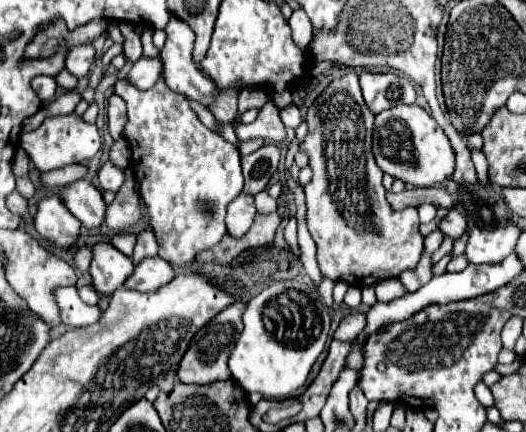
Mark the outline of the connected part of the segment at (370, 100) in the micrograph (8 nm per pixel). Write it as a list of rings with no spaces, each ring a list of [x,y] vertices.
[[[362,72],[360,88],[362,88],[366,104],[370,106],[370,110],[374,114],[380,114],[382,110],[388,110],[398,104],[414,104],[416,102],[414,84],[412,84],[412,80],[408,80],[402,74]]]

